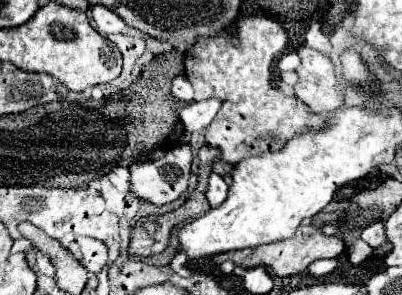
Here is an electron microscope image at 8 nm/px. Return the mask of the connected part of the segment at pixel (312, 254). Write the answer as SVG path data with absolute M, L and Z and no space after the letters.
M307 224L307 226L299 226L297 232L293 234L293 238L289 238L289 240L281 240L281 242L269 244L269 246L259 246L255 250L245 248L245 250L237 250L237 252L231 252L231 254L225 254L225 252L223 254L215 254L213 262L221 264L227 258L231 258L233 262L237 262L239 266L245 266L245 268L251 266L251 264L265 264L277 276L293 276L293 274L299 274L299 272L307 270L307 266L311 262L315 262L315 260L337 258L339 254L343 254L343 250L345 250L345 244L343 244L341 238L325 236L313 224Z

